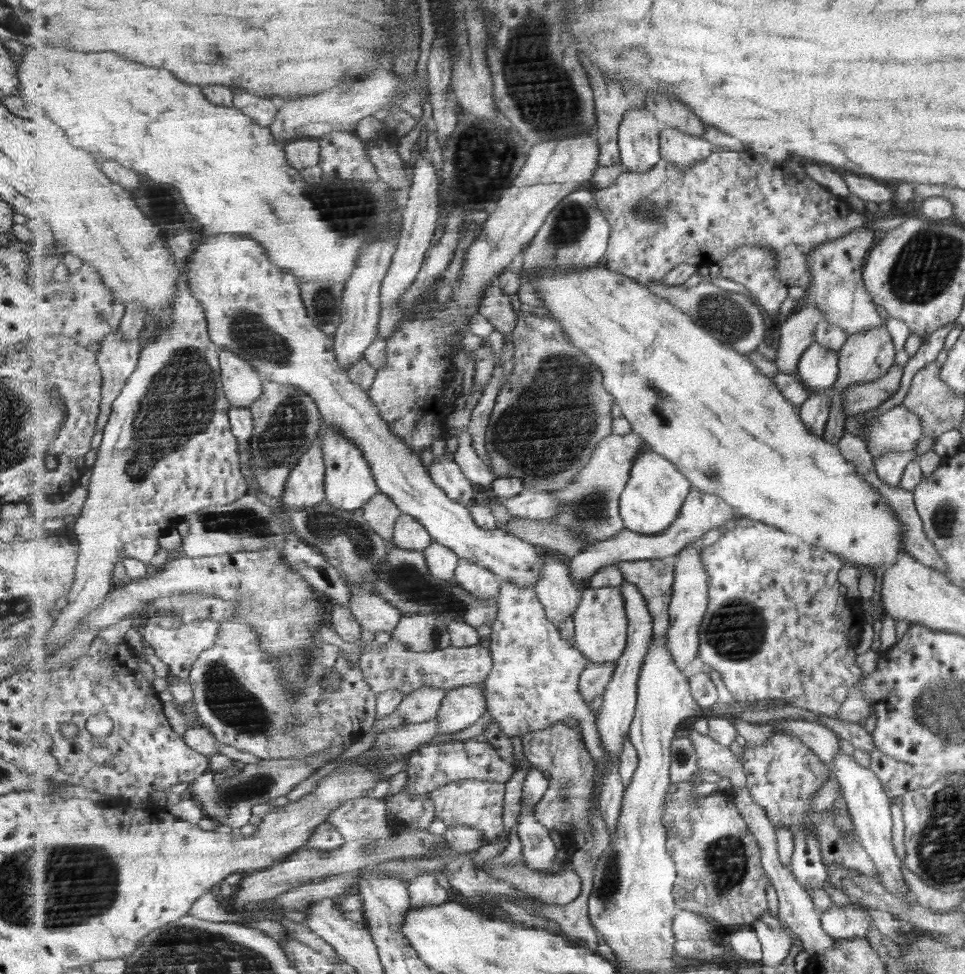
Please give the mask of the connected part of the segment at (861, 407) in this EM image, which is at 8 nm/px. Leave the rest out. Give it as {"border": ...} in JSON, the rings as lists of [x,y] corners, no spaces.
{"border":[[[891,365],[889,371],[875,381],[851,386],[842,392],[846,415],[855,416],[877,408],[888,396],[899,388],[902,366]]]}

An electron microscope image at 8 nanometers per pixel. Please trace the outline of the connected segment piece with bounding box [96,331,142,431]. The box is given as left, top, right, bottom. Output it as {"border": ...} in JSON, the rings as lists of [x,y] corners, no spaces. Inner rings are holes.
{"border":[[[121,331],[114,332],[100,343],[96,357],[104,374],[104,383],[98,429],[103,431],[109,422],[116,398],[137,370],[141,352],[141,342],[126,339]]]}

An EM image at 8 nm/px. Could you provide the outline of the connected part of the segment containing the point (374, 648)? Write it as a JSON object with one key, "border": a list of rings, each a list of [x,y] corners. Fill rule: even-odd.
{"border":[[[392,638],[385,644],[371,640],[368,645],[362,647],[359,663],[365,680],[368,680],[377,694],[388,690],[400,690],[404,696],[409,696],[424,686],[449,691],[455,687],[483,684],[492,671],[493,659],[490,647],[480,644],[462,649],[451,646],[433,652],[415,652],[407,649],[401,641]]]}

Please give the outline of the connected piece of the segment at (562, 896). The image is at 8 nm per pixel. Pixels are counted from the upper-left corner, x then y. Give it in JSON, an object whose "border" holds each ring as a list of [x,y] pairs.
{"border":[[[517,821],[511,826],[509,833],[509,844],[506,849],[500,855],[489,860],[486,866],[483,866],[481,873],[485,877],[508,880],[519,890],[525,891],[527,894],[533,896],[533,898],[545,904],[560,904],[565,906],[566,904],[571,904],[581,894],[583,882],[581,882],[581,878],[577,876],[577,872],[573,870],[571,865],[553,872],[541,872],[529,869],[522,855],[522,840],[517,834]]]}

